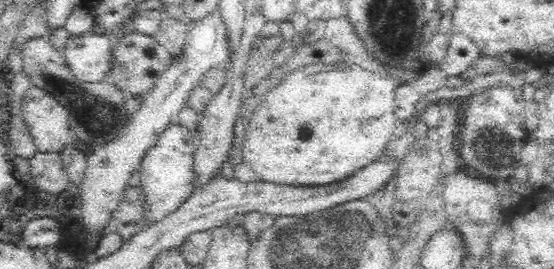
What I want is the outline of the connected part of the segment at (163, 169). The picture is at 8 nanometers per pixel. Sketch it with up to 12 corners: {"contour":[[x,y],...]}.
{"contour":[[174,119],[140,159],[144,222],[192,193],[197,135]]}

